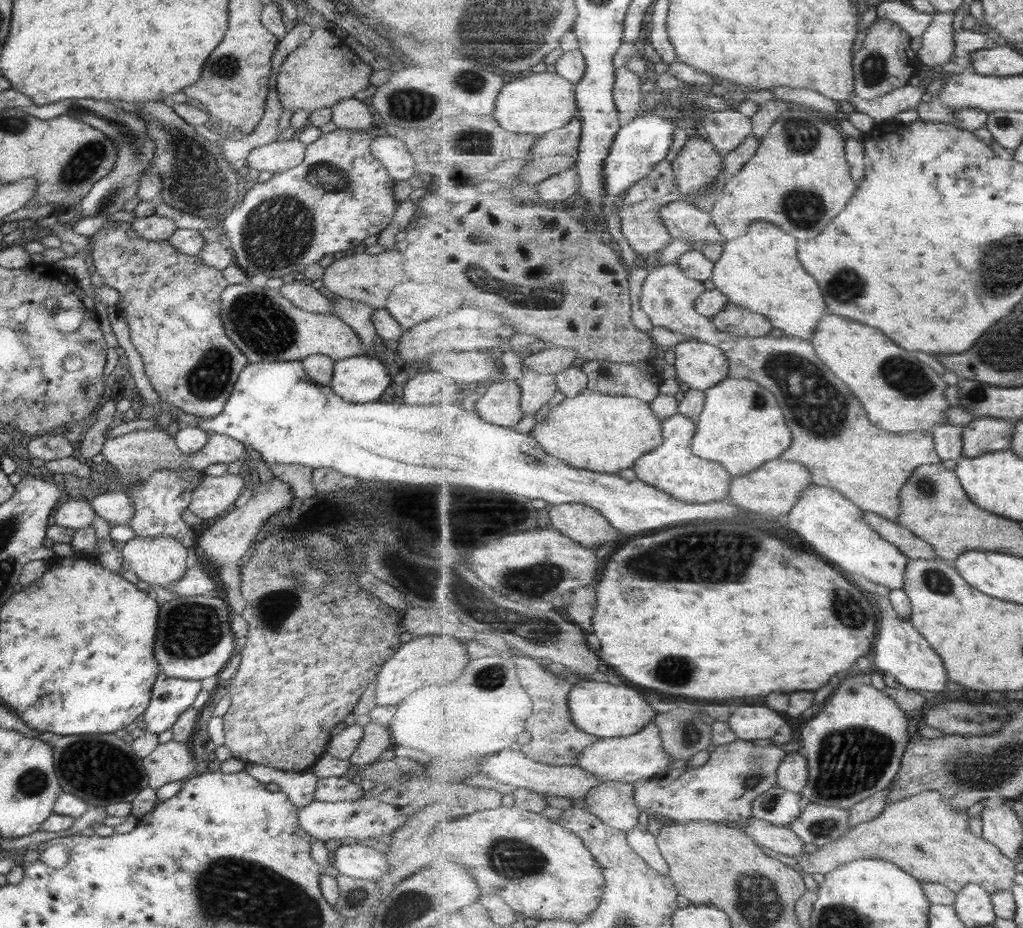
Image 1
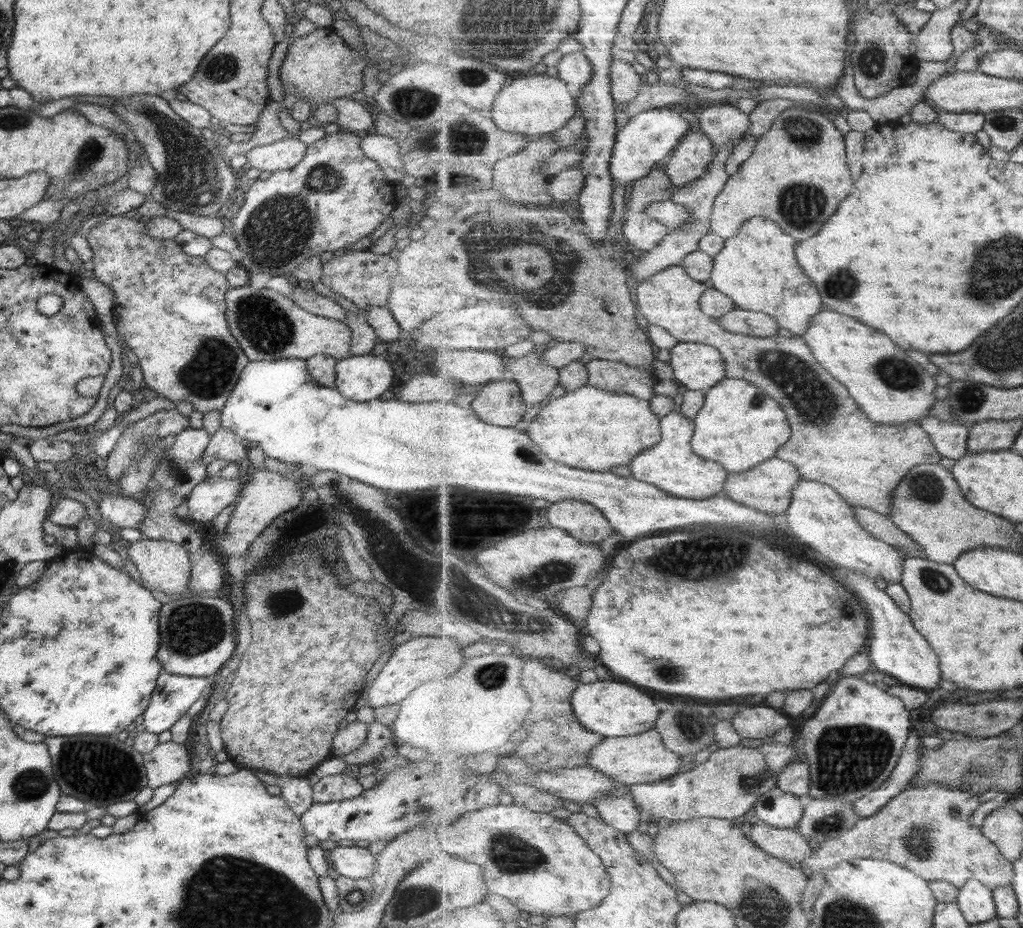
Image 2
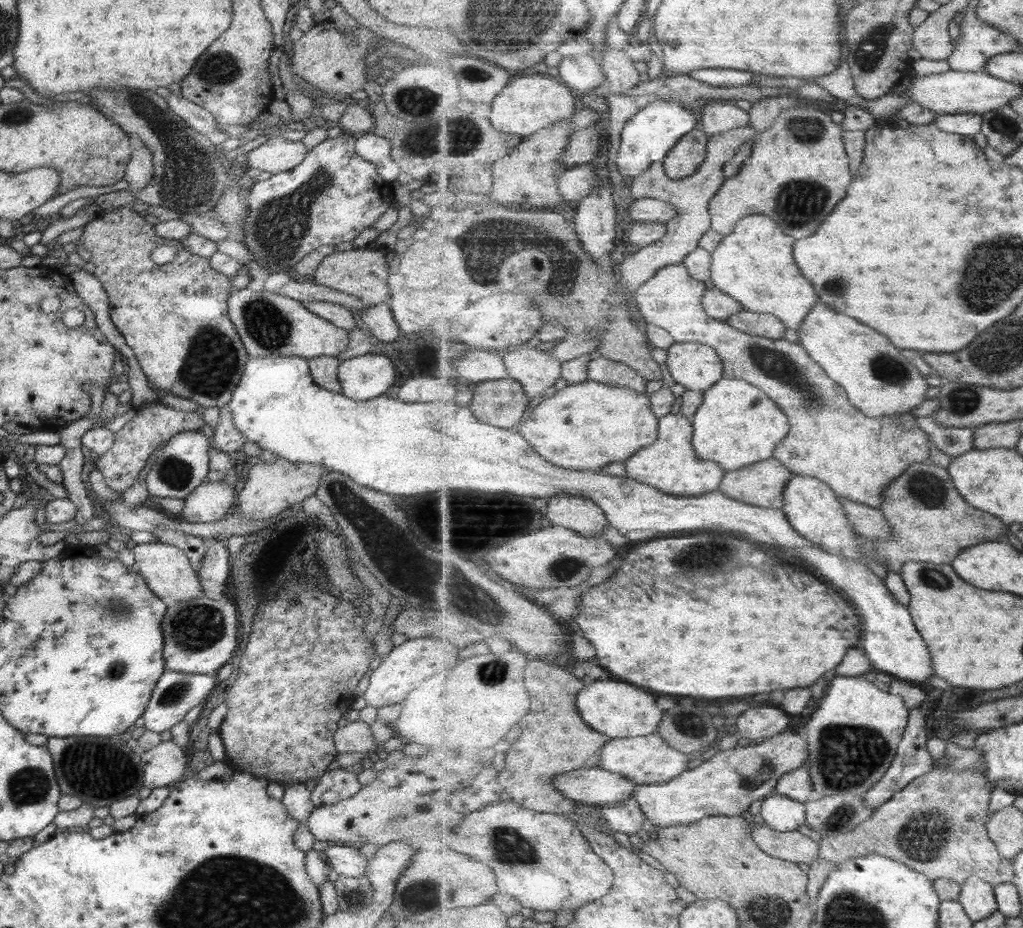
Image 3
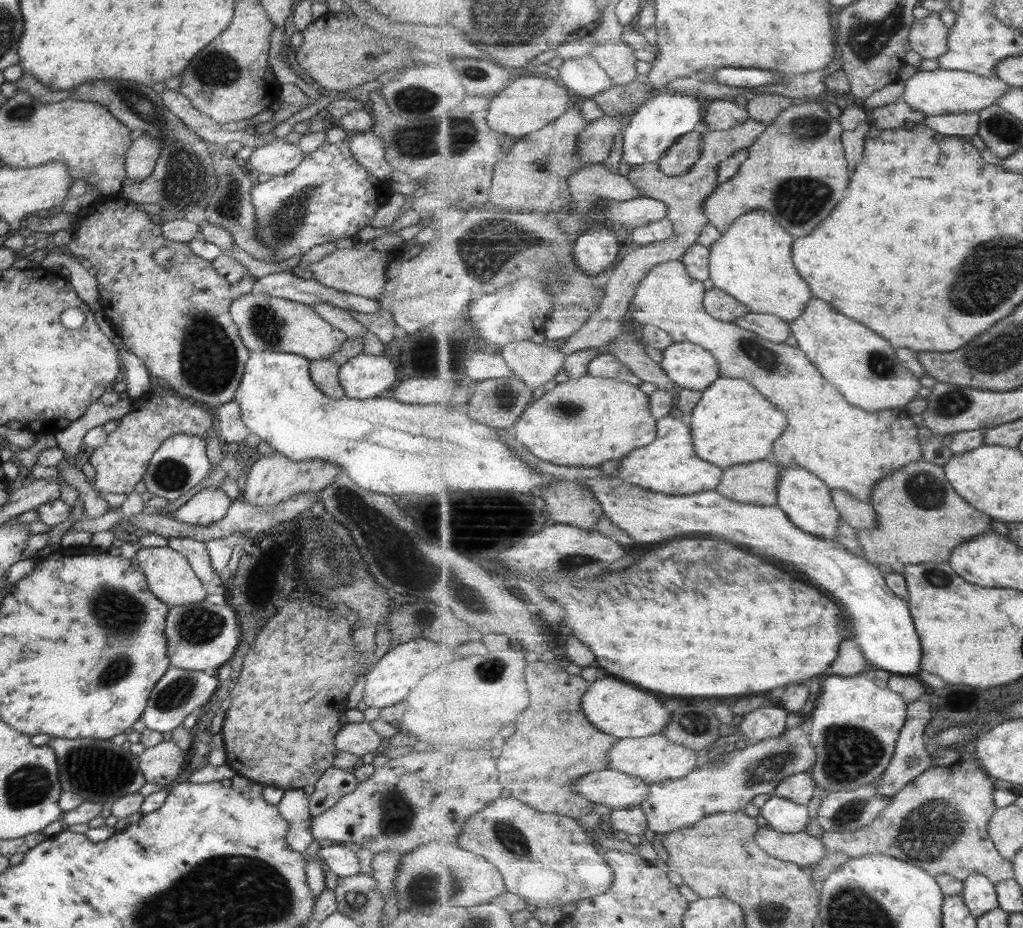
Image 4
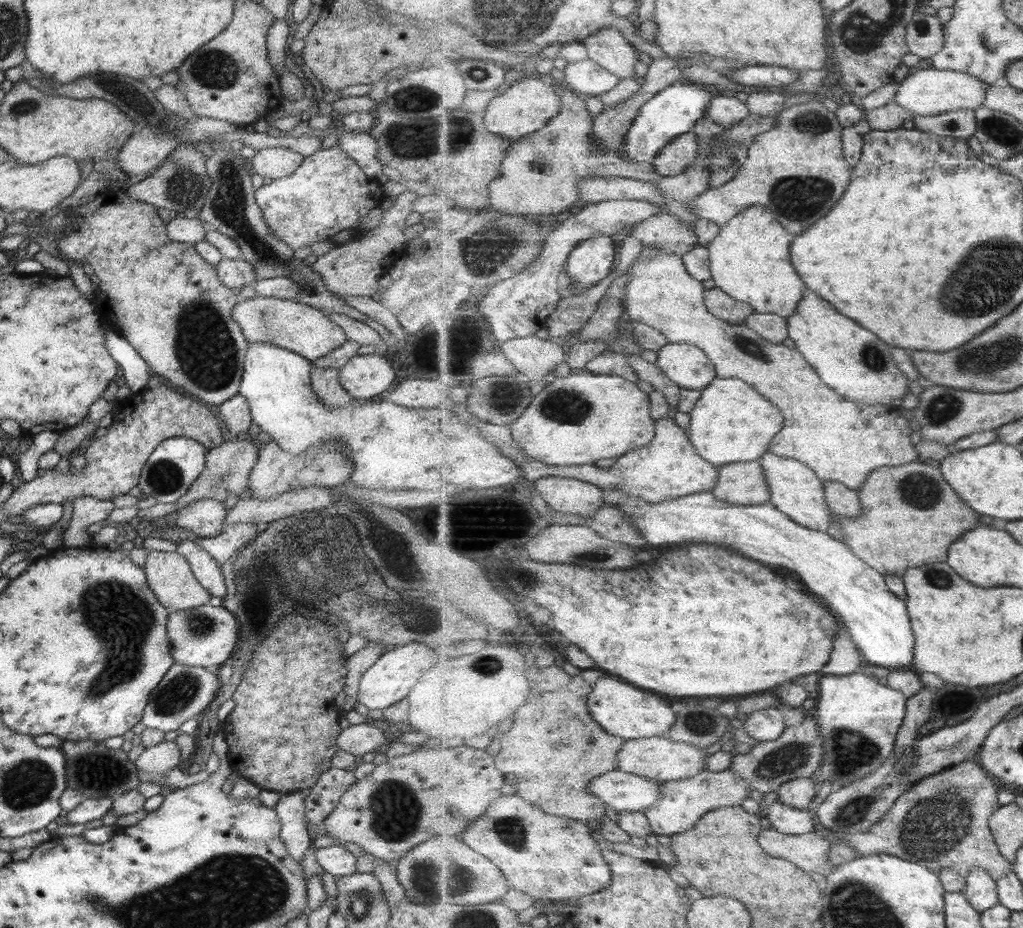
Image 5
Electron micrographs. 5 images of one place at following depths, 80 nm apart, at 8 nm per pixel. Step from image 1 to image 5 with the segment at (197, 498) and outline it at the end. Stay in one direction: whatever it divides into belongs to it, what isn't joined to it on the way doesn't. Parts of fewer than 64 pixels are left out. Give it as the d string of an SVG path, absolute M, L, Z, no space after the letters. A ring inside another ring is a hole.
M201 498L177 511L173 523L178 528L189 530L201 538L209 538L219 534L225 513L224 501Z

